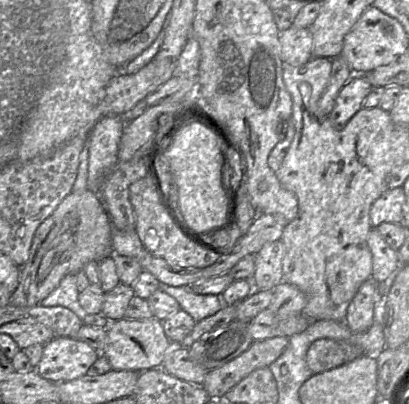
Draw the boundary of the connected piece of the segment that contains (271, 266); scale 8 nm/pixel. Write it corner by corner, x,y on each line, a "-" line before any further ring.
281,240
266,243
255,254
255,272
251,280
253,289
273,290
283,281
284,255
285,247

